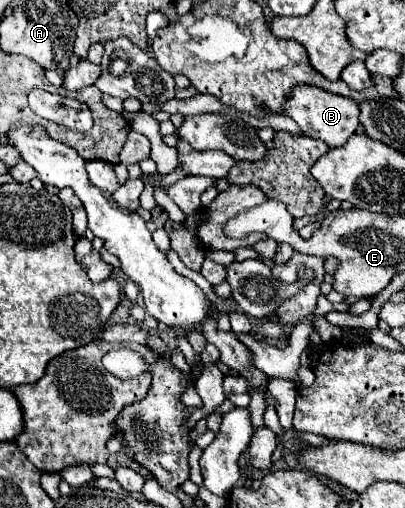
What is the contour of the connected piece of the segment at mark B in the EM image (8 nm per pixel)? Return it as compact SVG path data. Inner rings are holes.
M297 86L291 92L291 98L283 106L283 114L291 116L299 128L303 130L305 136L323 140L329 148L339 148L345 146L349 136L355 134L359 126L359 106L351 98L335 96L331 92L319 90L315 86Z

